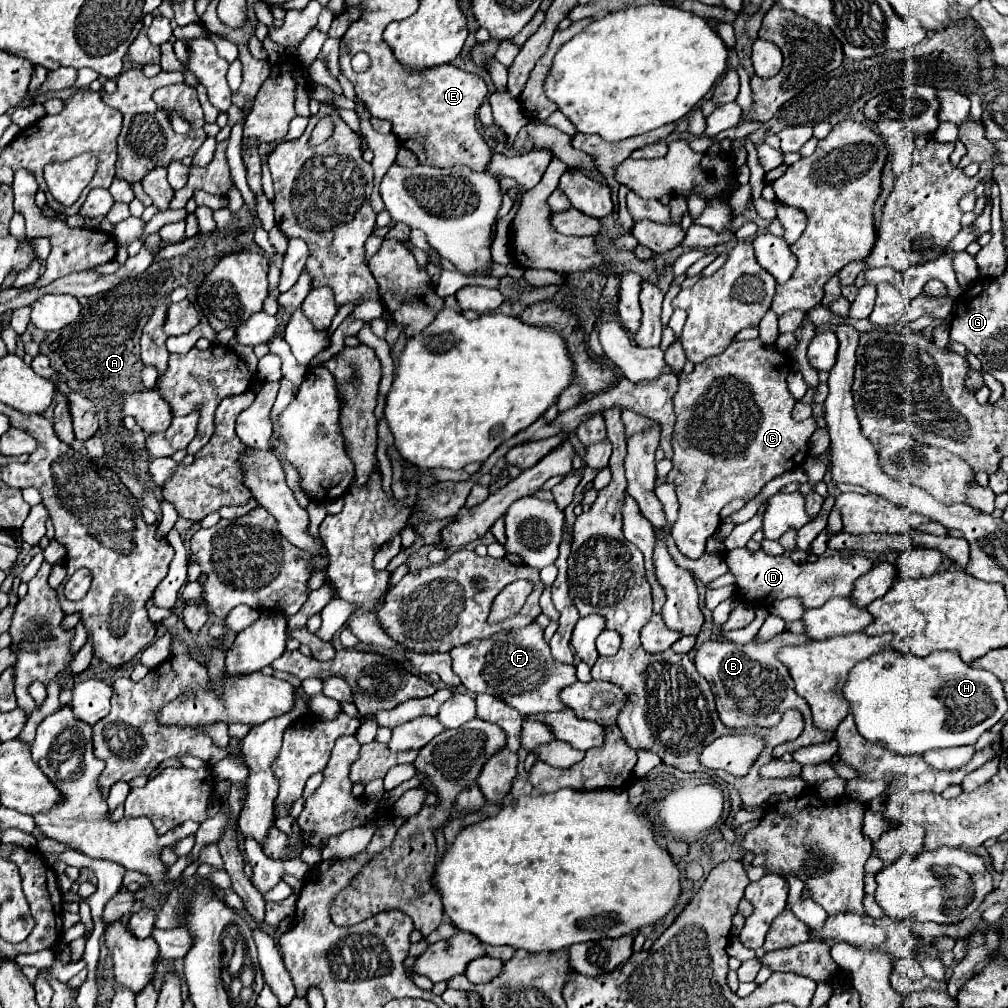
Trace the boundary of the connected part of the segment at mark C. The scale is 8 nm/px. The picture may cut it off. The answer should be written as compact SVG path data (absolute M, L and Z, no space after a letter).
M763 340L733 342L723 356L707 358L695 364L691 374L679 374L679 390L675 402L675 432L673 432L673 470L667 482L675 486L679 498L679 518L671 526L671 534L683 556L697 560L705 552L705 542L719 528L719 512L735 498L753 500L761 488L781 476L783 472L801 468L809 456L809 438L815 432L815 420L797 422L791 416L795 398L787 388L787 374L791 371L789 356L781 354L775 344L763 344Z

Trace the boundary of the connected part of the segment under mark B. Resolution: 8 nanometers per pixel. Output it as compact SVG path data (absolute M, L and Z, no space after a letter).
M781 632L777 636L773 636L767 642L747 642L747 644L733 644L733 642L725 642L725 640L709 640L705 642L695 656L695 666L699 670L699 674L709 682L711 692L717 698L717 712L723 720L723 724L727 724L729 728L741 728L741 726L777 726L779 718L785 710L795 708L803 714L805 718L805 730L801 732L801 736L795 742L785 742L781 746L775 748L775 758L781 758L785 752L795 752L803 746L811 746L811 744L819 744L823 740L833 738L827 736L827 732L819 732L813 722L811 722L811 710L805 704L805 700L795 692L793 680L787 674L787 668L783 668L783 664L779 664L779 660L775 660L775 652L781 646L787 644L803 644L809 642L807 636L803 634L791 634L791 632Z

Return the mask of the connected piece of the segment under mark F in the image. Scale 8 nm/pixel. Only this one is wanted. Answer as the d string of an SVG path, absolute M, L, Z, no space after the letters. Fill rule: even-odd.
M537 622L527 624L525 628L499 632L487 640L471 640L463 646L451 650L453 670L461 678L461 684L469 692L485 692L515 708L519 714L537 714L537 712L559 712L563 702L559 702L561 688L573 684L575 666L557 664L549 654L549 644L543 638L543 628ZM487 670L487 680L485 680Z

